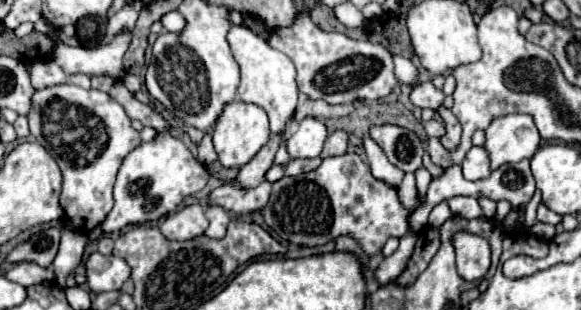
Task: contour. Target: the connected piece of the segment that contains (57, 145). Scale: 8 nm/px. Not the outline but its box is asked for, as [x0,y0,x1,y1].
[28,83,142,235]

